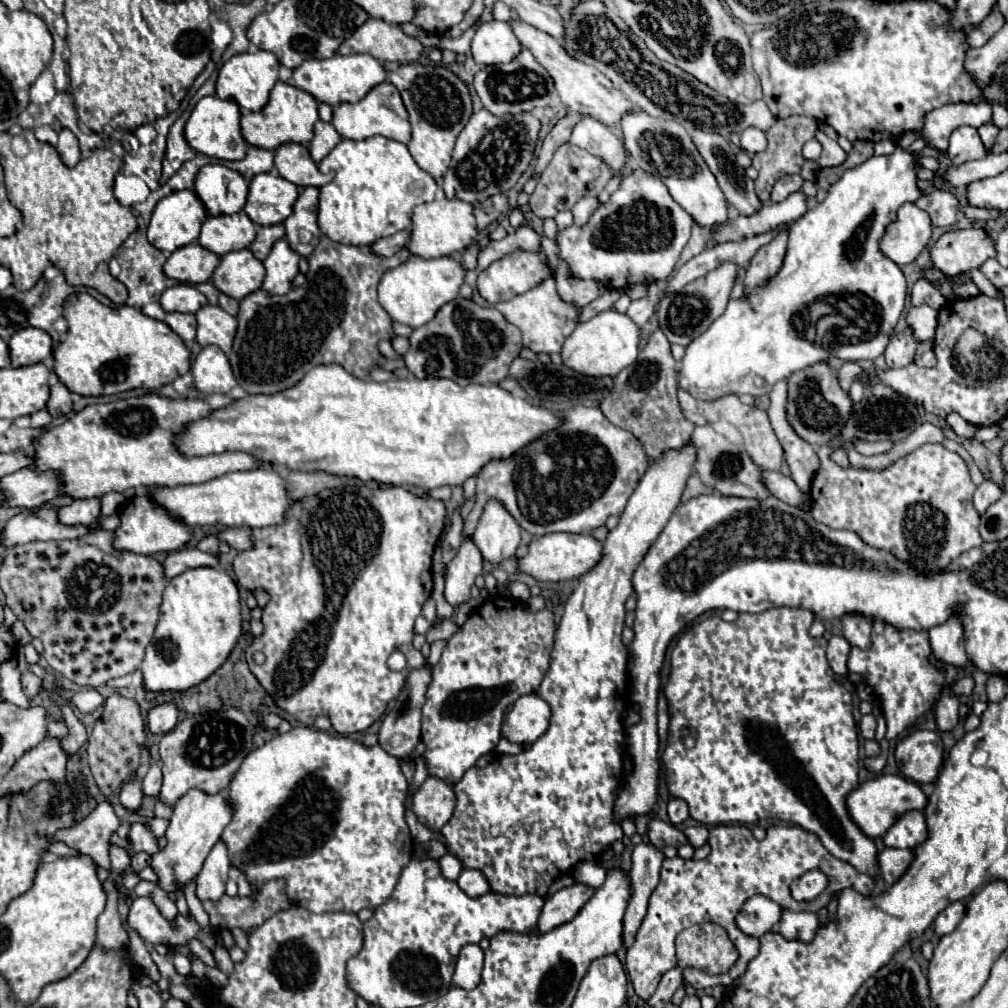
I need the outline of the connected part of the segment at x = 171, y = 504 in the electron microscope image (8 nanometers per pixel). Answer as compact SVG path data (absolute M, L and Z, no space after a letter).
M259 467L253 471L235 471L225 473L217 479L199 483L199 485L181 485L175 489L149 489L149 495L155 503L165 507L173 517L179 517L183 523L195 525L223 525L223 527L269 527L285 523L293 499L289 499L285 479L271 467Z

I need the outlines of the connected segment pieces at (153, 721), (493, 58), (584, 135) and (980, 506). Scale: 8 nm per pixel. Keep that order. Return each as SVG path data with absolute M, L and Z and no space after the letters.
M171 703L157 705L147 715L147 729L151 733L165 735L165 733L169 733L177 725L177 717L179 717L179 711L177 711L175 705L171 705Z
M503 21L483 23L471 41L471 53L479 65L509 63L521 53L521 49L519 39Z
M583 117L581 123L575 125L571 143L589 151L591 155L597 155L605 159L609 169L613 171L615 177L623 177L625 163L627 163L627 153L623 147L623 141L611 133L611 129L591 117Z
M983 481L973 495L973 505L975 505L977 513L983 515L987 511L987 507L993 505L1001 495L1003 495L1003 491L999 489L999 485L995 485L993 481Z

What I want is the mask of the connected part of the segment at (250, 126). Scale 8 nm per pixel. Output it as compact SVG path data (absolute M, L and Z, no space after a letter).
M277 81L271 89L269 103L257 113L245 113L241 117L241 131L249 145L263 149L277 149L283 143L309 143L313 139L313 125L319 119L317 99L303 89L297 89L289 83Z

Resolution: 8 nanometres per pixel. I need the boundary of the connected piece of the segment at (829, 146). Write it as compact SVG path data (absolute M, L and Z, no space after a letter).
M817 131L815 139L823 145L823 155L819 157L819 165L821 167L837 167L847 159L847 153L839 147L839 143L829 139L823 131Z

